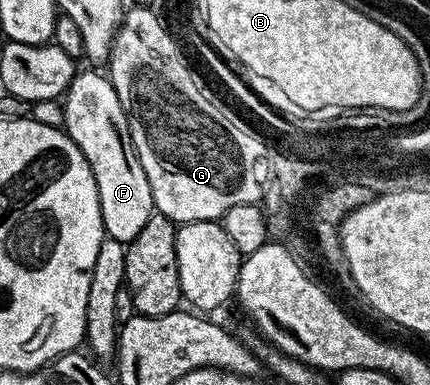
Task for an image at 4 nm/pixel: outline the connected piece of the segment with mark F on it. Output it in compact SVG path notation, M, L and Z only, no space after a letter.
M86 70L83 74L82 71L75 73L70 88L64 95L64 107L64 129L82 149L82 154L94 173L103 231L109 237L129 244L136 232L148 224L155 208L152 188L148 184L148 176L144 176L144 168L132 144L126 110L120 104L120 96L116 96L116 88L105 73L97 74L94 70Z

